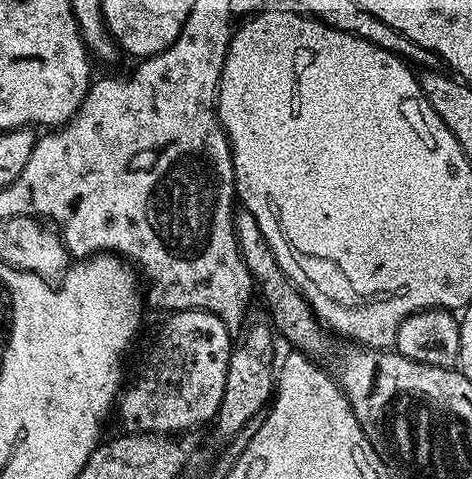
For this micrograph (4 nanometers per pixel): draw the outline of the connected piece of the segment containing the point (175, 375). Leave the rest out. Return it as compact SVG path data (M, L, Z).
M177 311L169 314L160 327L144 368L132 384L123 388L118 399L118 415L124 422L123 430L137 435L176 435L200 429L203 423L211 424L222 401L226 389L226 369L230 365L234 346L233 332L214 313L209 311Z

